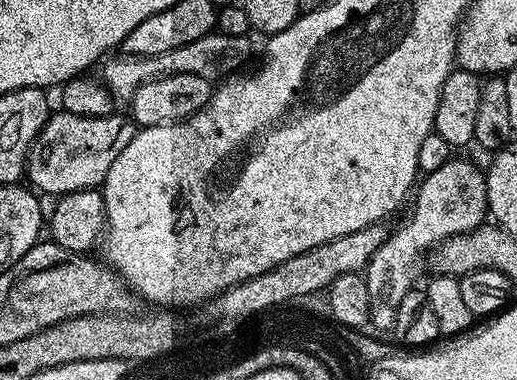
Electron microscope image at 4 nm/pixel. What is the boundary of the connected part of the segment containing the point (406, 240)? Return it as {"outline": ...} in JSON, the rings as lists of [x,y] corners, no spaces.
{"outline":[[[458,156],[451,157],[444,168],[436,168],[436,172],[421,179],[413,202],[410,215],[395,230],[389,231],[385,244],[378,249],[376,256],[372,256],[364,271],[367,292],[371,296],[370,321],[387,332],[394,329],[394,314],[398,311],[400,300],[404,300],[404,296],[419,285],[418,277],[422,274],[422,266],[424,270],[424,259],[434,247],[446,238],[466,234],[487,221],[490,200],[483,167],[465,162]]]}

